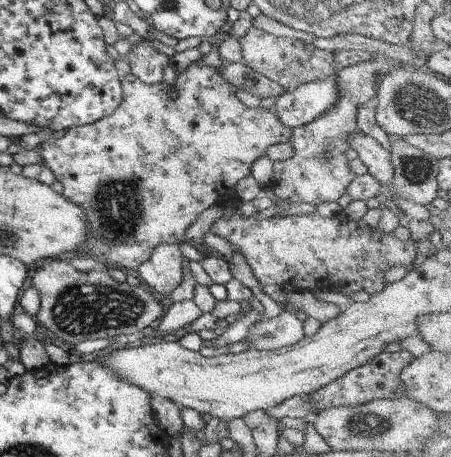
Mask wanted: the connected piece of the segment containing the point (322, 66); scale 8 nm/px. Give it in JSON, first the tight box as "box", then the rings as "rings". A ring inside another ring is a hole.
{"box":[237,27,336,91],"rings":[[[250,27],[242,38],[238,38],[237,42],[241,49],[242,63],[254,73],[282,86],[286,91],[292,91],[303,83],[333,76],[336,72],[332,53],[315,49],[314,46],[306,45],[306,42],[276,38],[272,34],[253,27]]]}

